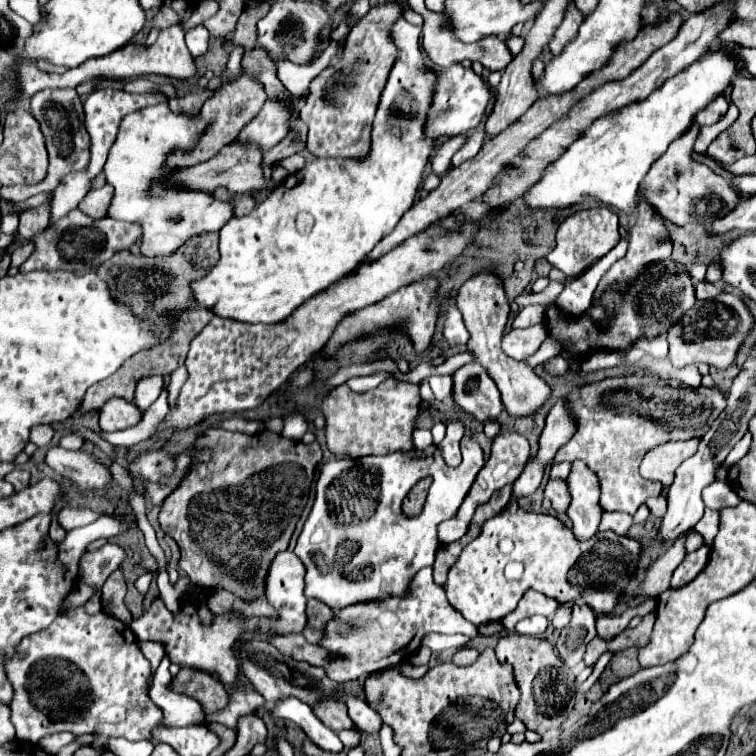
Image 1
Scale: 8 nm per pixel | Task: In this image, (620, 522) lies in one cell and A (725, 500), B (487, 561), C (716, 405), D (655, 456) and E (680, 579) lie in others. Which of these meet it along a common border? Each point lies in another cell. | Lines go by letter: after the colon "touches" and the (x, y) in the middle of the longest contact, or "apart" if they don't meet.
A: apart
B: touches (613, 531)
C: touches (619, 510)
D: apart
E: apart

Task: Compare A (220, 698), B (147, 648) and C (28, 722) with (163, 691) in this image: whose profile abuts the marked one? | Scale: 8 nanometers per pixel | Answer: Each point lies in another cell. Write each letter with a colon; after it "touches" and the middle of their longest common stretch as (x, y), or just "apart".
A: touches (188, 695)
B: touches (159, 663)
C: touches (153, 701)

